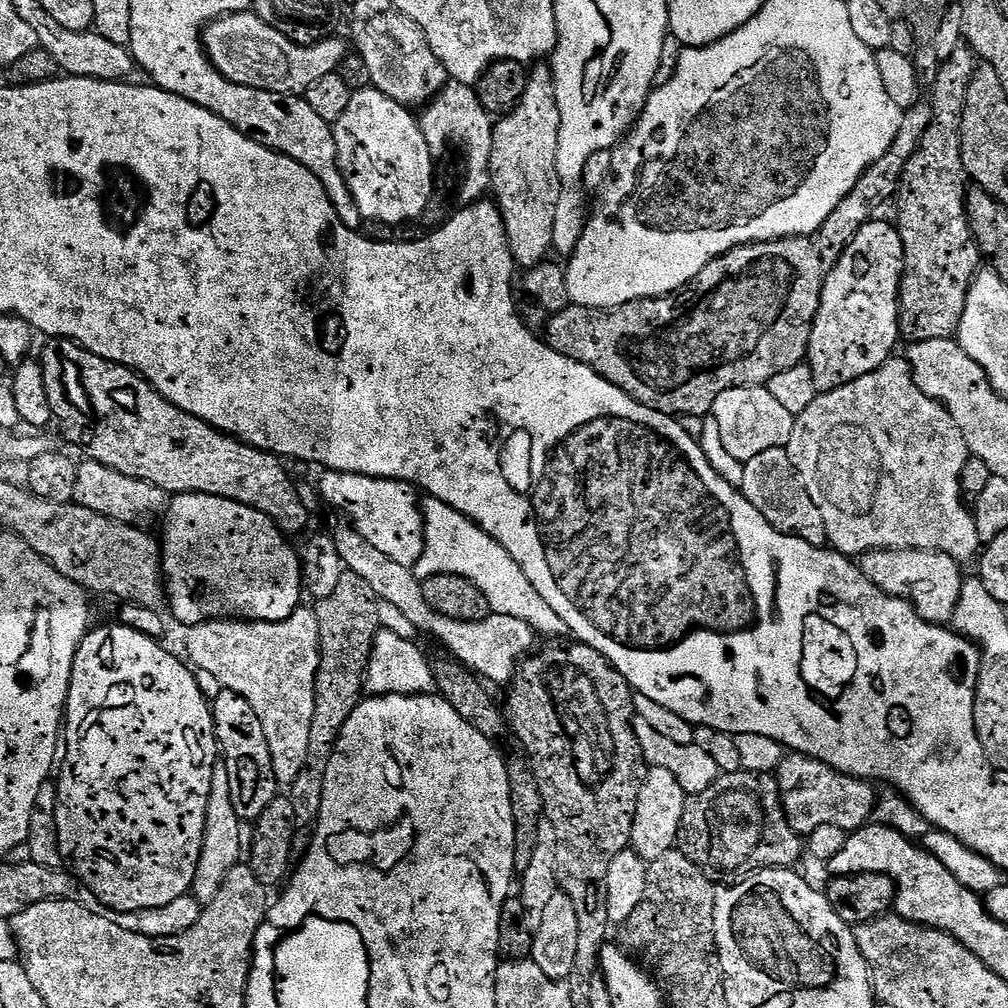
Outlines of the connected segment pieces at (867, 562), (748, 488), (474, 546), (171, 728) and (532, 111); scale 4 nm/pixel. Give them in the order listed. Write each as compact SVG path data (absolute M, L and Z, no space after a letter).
M885 548L867 553L862 560L862 571L874 586L891 596L907 598L923 620L941 626L951 621L956 609L962 583L960 568L953 556L921 548Z
M771 448L762 450L758 458L743 461L744 477L739 484L749 502L764 515L766 522L787 536L797 536L811 544L823 545L828 540L828 527L824 521L825 513L820 512L816 500L804 489L804 484L796 480L796 468L788 457L789 449Z
M431 498L425 501L422 504L424 553L414 565L417 577L427 578L441 574L462 576L476 584L478 590L482 590L488 600L489 609L495 615L522 618L522 622L529 624L541 637L564 638L569 635L566 622L562 622L562 618L558 618L558 614L550 610L550 602L546 602L546 598L538 594L518 562L514 562L512 555L494 537L449 504Z
M117 623L117 628L107 632L100 628L89 631L76 650L72 662L72 684L68 687L68 706L66 709L66 747L62 752L62 763L58 768L60 780L56 786L56 834L57 846L61 858L67 867L78 877L79 883L88 888L108 908L117 908L120 912L143 913L145 910L164 908L167 904L179 902L189 895L198 858L204 841L204 823L208 799L212 789L214 770L218 766L218 745L216 743L216 722L213 709L208 709L208 700L200 689L198 681L192 677L193 669L183 659L179 660L172 652L163 648L161 641L147 636L136 629L128 628L124 623Z
M540 62L531 69L526 86L526 94L522 94L520 105L513 112L501 115L495 121L492 130L492 153L490 154L490 188L498 205L504 225L508 231L508 245L512 251L513 261L527 270L534 267L553 251L554 210L561 207L560 192L562 185L558 172L558 142L560 138L560 111L556 101L554 72L547 63Z

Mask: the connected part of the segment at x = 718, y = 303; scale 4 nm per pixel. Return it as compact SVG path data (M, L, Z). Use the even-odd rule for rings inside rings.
M921 98L913 103L901 115L898 134L890 150L886 150L880 160L875 160L864 171L864 177L856 183L856 189L844 199L838 210L834 210L834 214L830 214L830 218L826 218L817 232L731 248L723 256L711 260L679 292L666 296L647 296L645 300L635 300L617 308L583 308L572 304L549 319L546 333L548 347L579 364L590 366L599 376L621 388L642 406L677 418L707 417L722 390L767 386L774 374L782 374L782 370L790 370L790 366L807 361L812 323L816 321L826 278L858 230L873 219L868 192L885 192L892 197L897 195L900 175L904 173L906 162L910 162L931 121L931 101Z

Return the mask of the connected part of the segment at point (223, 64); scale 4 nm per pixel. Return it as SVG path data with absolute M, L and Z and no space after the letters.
M252 10L231 12L212 21L204 29L202 39L208 59L230 82L287 96L307 93L315 82L339 71L341 62L348 55L341 37L335 36L313 45L296 44Z

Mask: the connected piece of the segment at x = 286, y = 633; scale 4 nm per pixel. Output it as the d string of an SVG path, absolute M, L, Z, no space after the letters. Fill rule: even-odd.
M301 606L285 620L213 618L201 620L199 624L193 624L187 629L187 659L197 669L200 667L202 671L209 672L230 691L245 696L248 699L245 700L247 707L264 723L272 769L276 775L276 783L280 786L290 786L301 776L306 754L310 750L310 726L316 713L316 675L320 670L320 619L307 606Z

